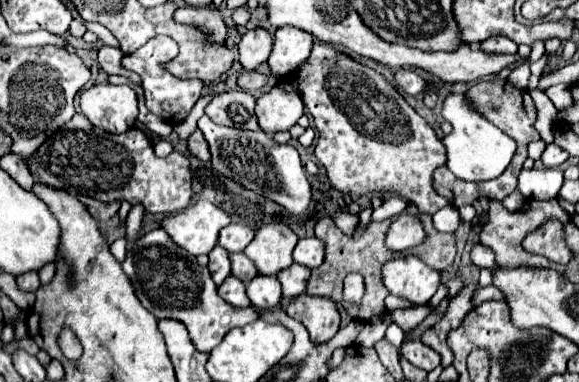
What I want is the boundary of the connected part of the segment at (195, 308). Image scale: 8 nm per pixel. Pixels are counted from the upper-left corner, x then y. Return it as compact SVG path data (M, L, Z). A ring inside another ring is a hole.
M152 229L138 237L138 241L128 245L126 261L122 263L124 273L136 289L136 297L142 305L156 317L172 317L188 325L190 337L200 351L212 351L224 335L234 327L244 327L258 319L258 313L252 307L238 309L228 305L218 293L216 285L210 279L208 267L198 265L196 257L180 249L164 229ZM136 249L138 249L138 275L136 275Z

